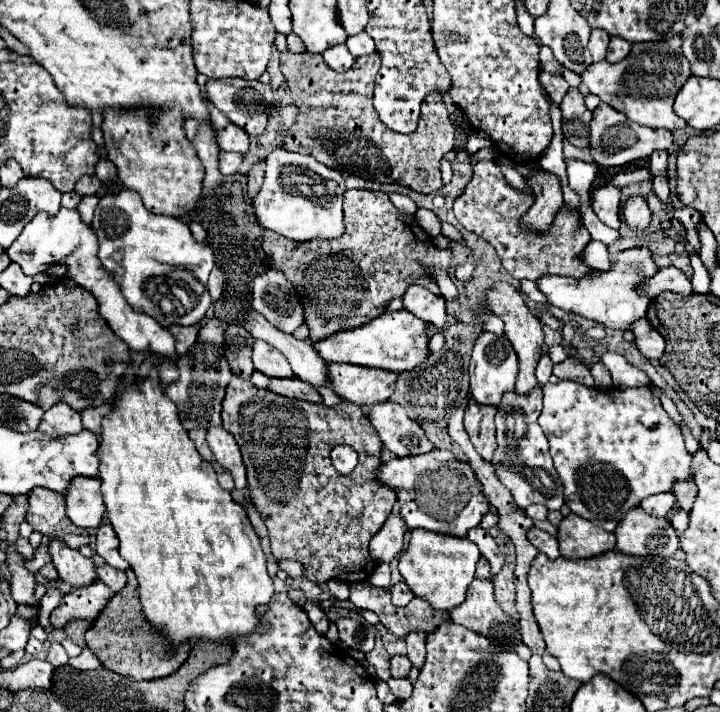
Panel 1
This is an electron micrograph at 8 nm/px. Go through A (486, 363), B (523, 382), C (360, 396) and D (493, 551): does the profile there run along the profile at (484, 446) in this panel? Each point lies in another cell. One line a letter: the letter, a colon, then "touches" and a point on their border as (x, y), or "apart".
A: touches (482, 403)
B: apart
C: apart
D: apart

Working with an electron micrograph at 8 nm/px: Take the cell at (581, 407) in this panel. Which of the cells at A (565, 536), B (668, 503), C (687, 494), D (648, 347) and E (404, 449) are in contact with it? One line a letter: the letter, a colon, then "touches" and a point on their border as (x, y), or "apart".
A: touches (592, 523)
B: touches (652, 495)
C: touches (678, 480)
D: apart
E: apart

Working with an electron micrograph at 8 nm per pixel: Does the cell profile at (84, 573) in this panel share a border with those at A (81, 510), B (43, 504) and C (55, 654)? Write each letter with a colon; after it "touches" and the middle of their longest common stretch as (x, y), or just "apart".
A: apart
B: touches (65, 543)
C: apart

